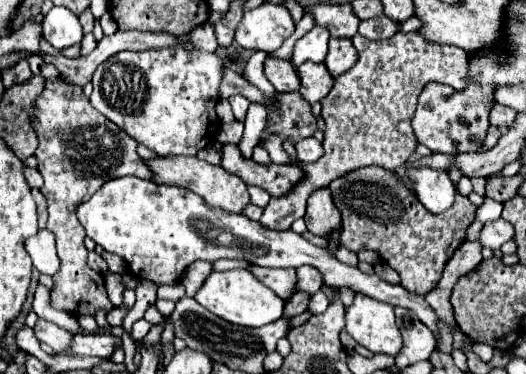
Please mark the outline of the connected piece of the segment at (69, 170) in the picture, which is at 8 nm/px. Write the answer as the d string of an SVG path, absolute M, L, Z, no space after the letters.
M50 79L46 91L36 101L34 117L40 141L34 155L38 157L38 169L44 177L40 191L48 201L46 229L56 235L56 249L60 257L60 271L52 277L54 287L50 289L50 305L74 317L94 317L102 309L110 313L114 305L108 299L104 277L88 267L88 249L84 245L86 231L80 227L76 209L86 203L106 181L114 179L114 175L152 179L154 173L138 155L138 141L96 111L80 87L60 83L60 79Z

